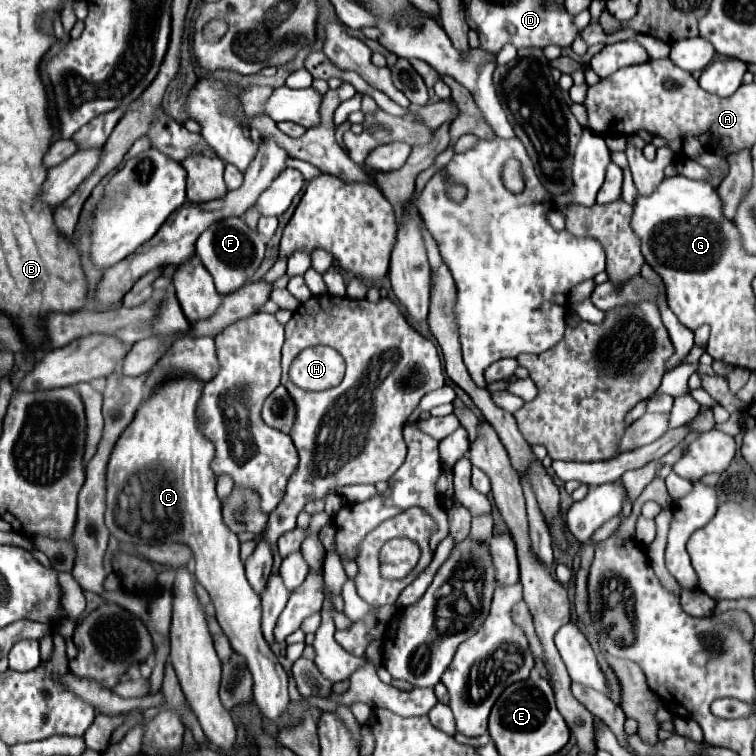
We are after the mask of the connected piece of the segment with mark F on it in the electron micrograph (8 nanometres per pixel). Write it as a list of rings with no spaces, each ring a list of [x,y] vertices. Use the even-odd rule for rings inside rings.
[[[226,218],[214,222],[208,230],[204,230],[196,242],[196,256],[204,264],[204,268],[212,274],[216,290],[220,294],[230,294],[238,288],[242,288],[252,274],[258,270],[258,266],[264,260],[264,242],[262,238],[246,226],[240,218]]]

